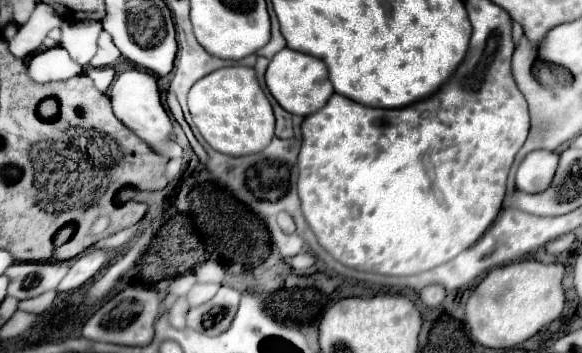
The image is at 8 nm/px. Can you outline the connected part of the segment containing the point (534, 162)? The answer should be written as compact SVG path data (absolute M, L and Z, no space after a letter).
M533 150L525 156L517 170L517 188L521 192L543 192L555 178L555 166L559 166L559 154L549 150Z

